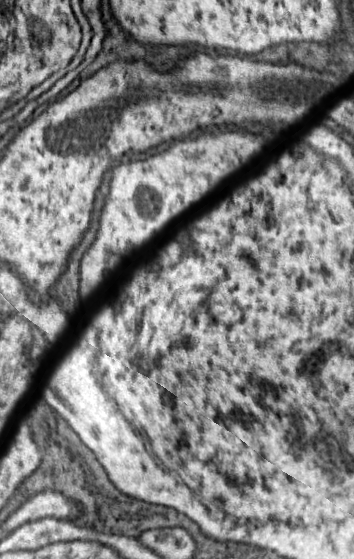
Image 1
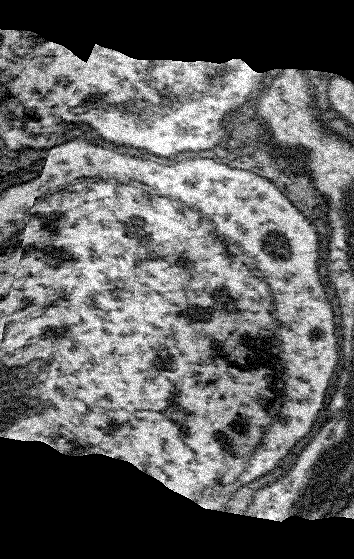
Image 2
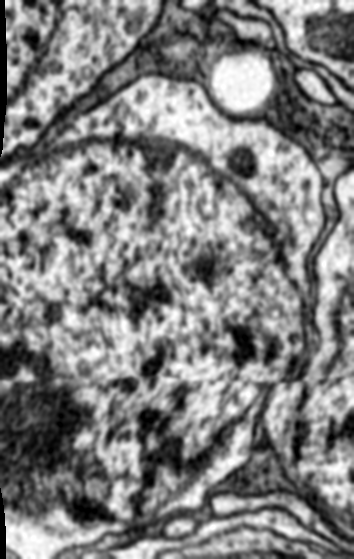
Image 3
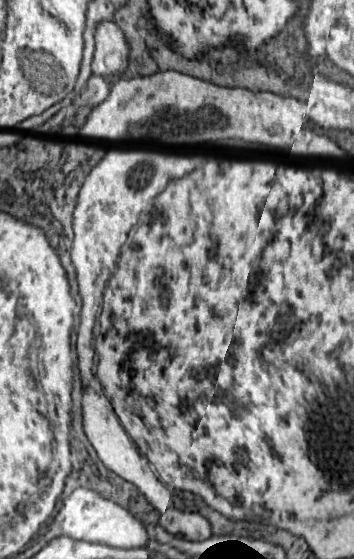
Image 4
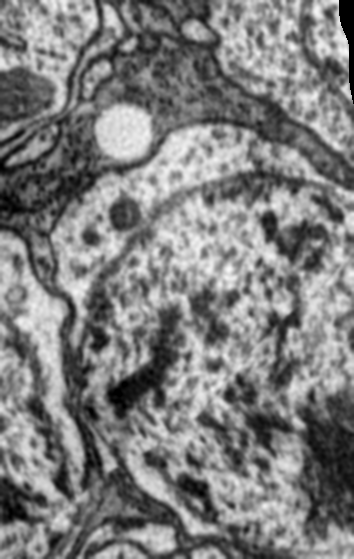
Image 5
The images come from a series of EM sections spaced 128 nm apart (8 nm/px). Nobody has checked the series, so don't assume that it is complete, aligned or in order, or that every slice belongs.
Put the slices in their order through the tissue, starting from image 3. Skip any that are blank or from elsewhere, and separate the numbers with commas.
3, 5, 4, 2, 1

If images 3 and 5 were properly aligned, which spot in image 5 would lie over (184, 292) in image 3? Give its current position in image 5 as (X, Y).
(194, 338)

